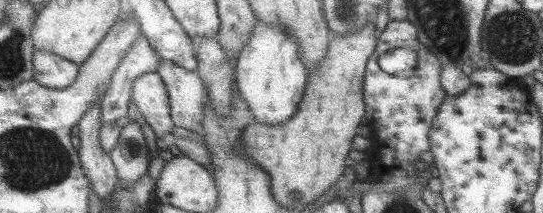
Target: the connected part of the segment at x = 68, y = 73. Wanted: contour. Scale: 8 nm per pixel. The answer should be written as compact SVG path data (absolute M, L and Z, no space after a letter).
M35 52L35 80L48 88L70 88L80 78L81 66L53 52Z

